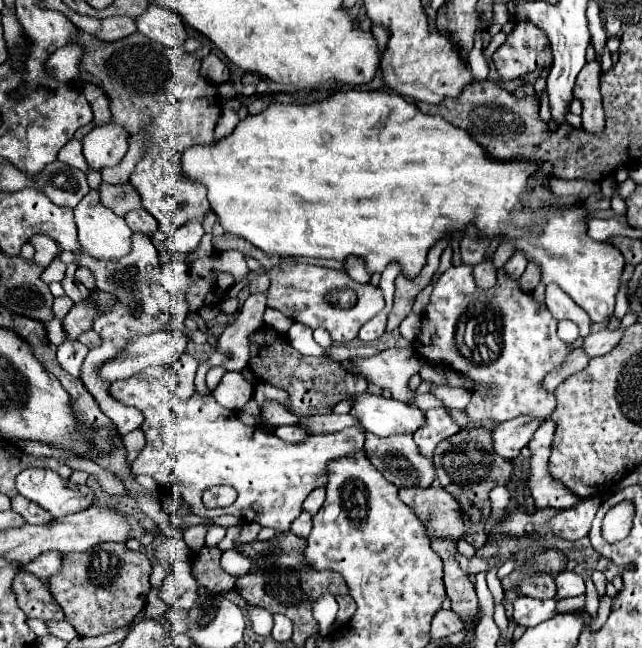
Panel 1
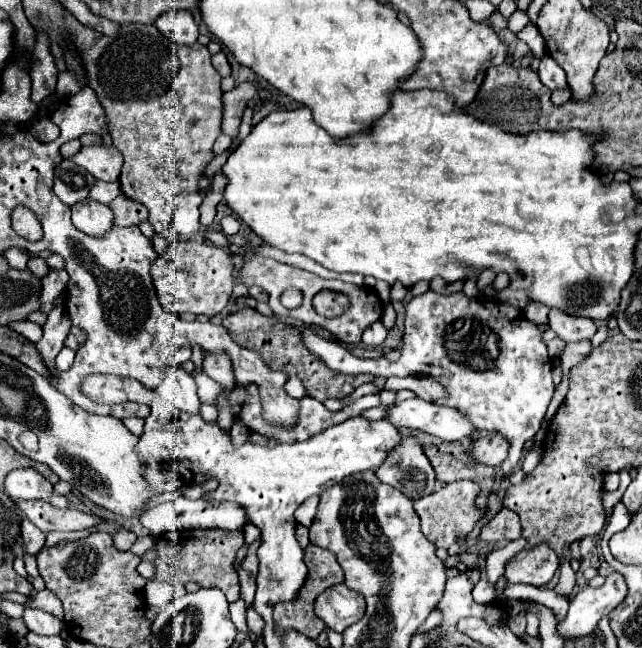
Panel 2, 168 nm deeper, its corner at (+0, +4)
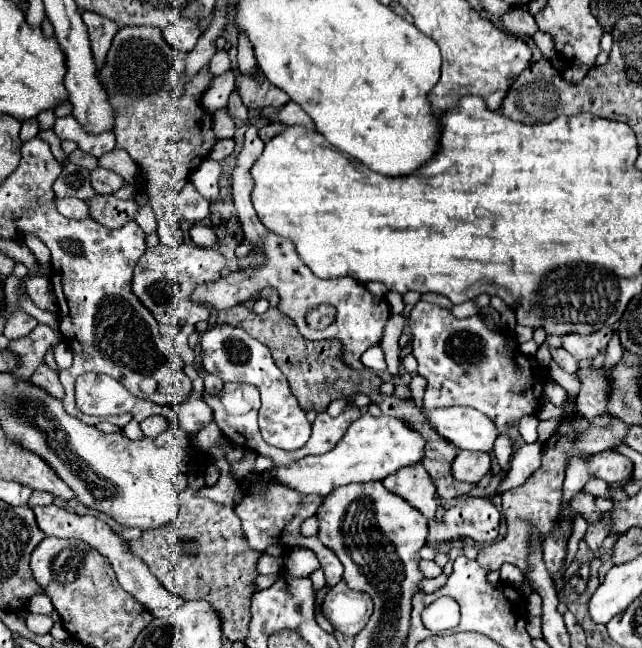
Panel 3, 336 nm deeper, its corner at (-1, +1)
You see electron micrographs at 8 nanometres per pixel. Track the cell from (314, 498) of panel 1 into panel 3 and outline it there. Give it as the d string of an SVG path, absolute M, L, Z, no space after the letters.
M294 549L290 553L290 557L286 559L286 567L296 577L310 577L310 573L316 571L320 565L318 565L318 559L316 559L316 555L312 551L308 551L308 549Z

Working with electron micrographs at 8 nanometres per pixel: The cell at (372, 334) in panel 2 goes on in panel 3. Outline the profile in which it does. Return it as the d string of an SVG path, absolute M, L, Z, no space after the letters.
M374 345L374 347L366 349L364 355L362 355L362 363L364 363L364 367L368 367L372 371L386 371L386 361L384 361L382 347Z

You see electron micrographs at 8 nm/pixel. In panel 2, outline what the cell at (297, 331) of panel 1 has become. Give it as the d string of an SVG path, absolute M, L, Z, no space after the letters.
M425 292L421 296L415 296L405 304L405 336L403 336L403 348L401 348L401 358L397 362L383 362L383 360L369 360L369 358L359 358L351 354L343 344L331 342L321 338L313 330L303 330L303 342L319 354L319 358L325 360L325 364L331 370L339 370L343 374L373 374L373 376L431 376L435 378L447 392L445 398L437 400L439 404L445 406L455 406L469 414L469 418L475 422L477 430L489 430L505 436L509 442L509 456L503 460L501 470L503 474L511 474L521 458L523 446L527 440L531 440L547 412L547 406L553 398L555 386L551 378L551 362L547 354L547 346L541 340L541 330L519 310L515 310L511 304L501 304L501 302L475 302L469 300L463 292L459 294L449 294L441 296L435 292Z

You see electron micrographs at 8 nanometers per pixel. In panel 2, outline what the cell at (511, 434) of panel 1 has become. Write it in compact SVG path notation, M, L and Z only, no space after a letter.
M483 434L473 440L469 456L483 466L499 466L507 456L507 444L499 438L499 434Z

